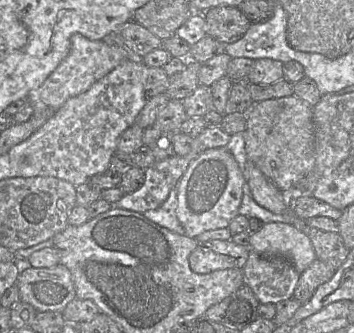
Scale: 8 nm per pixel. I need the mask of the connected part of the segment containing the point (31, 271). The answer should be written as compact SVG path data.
M63 265L53 268L30 267L19 273L16 283L20 302L32 305L38 312L63 312L76 292L70 271Z

